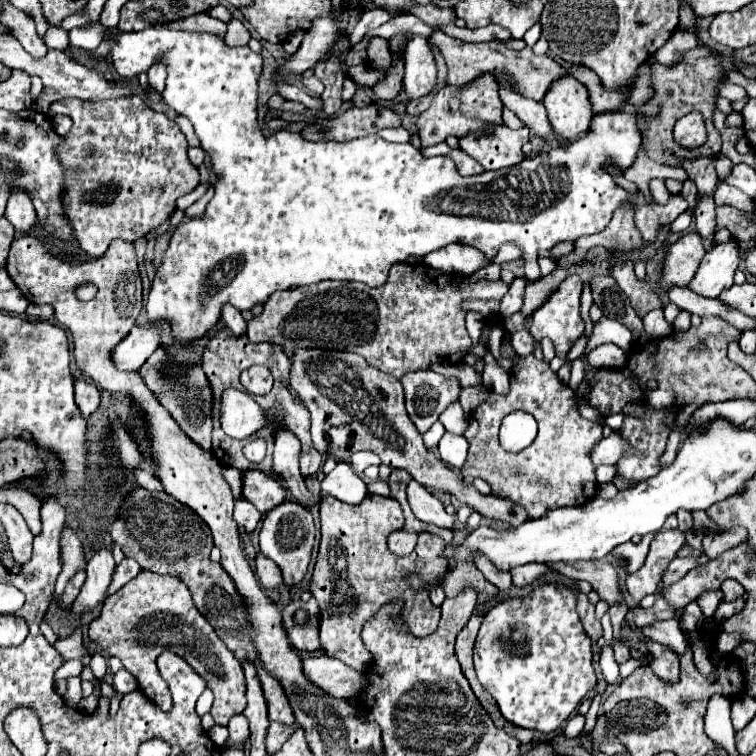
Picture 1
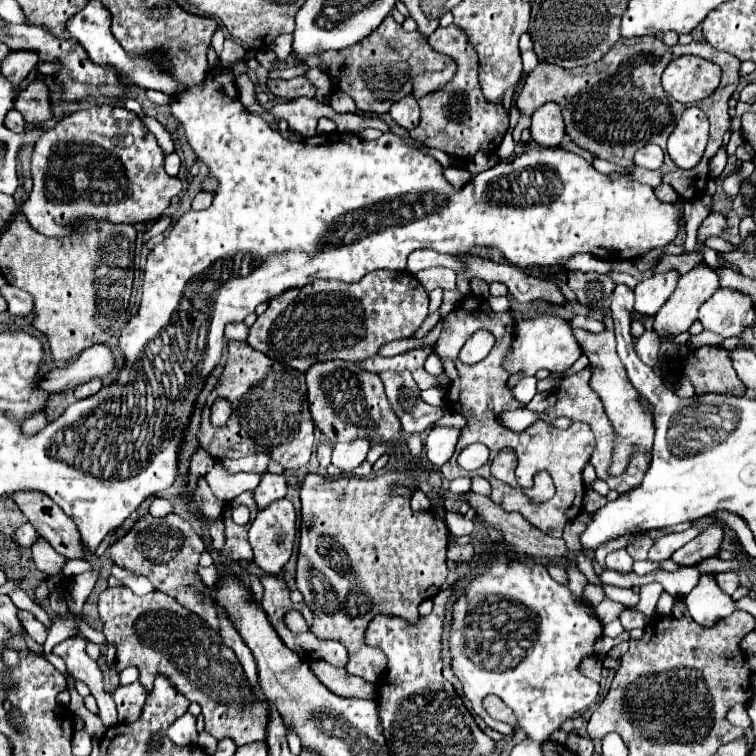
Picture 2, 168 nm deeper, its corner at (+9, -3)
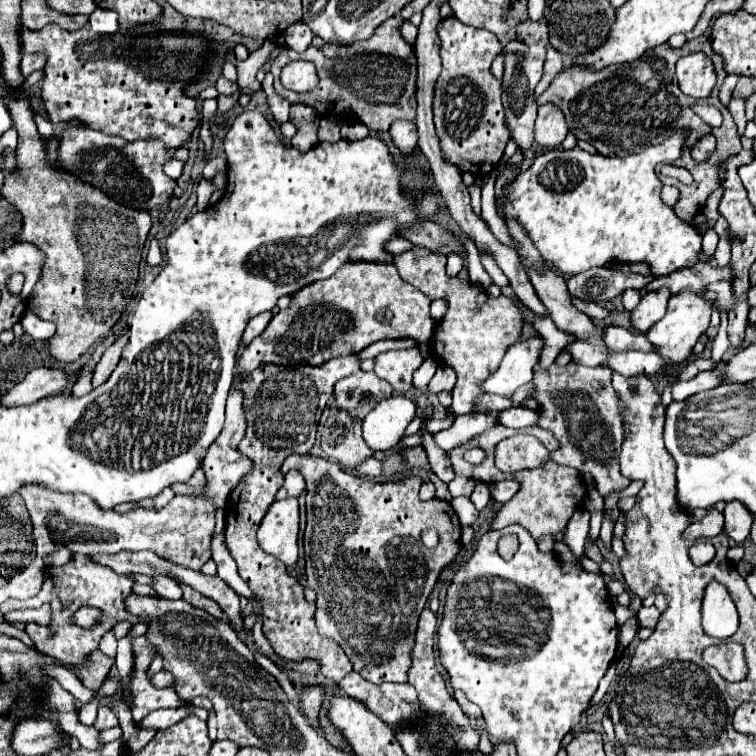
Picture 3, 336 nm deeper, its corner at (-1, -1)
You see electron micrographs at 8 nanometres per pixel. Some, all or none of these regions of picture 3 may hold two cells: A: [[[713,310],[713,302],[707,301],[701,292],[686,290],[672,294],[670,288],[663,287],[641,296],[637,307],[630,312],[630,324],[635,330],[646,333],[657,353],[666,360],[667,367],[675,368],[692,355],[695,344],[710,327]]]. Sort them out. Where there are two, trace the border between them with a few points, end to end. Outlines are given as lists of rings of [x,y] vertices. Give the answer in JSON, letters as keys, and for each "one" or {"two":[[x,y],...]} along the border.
{"A":{"two":[[672,294],[669,297],[664,315],[646,332]]}}

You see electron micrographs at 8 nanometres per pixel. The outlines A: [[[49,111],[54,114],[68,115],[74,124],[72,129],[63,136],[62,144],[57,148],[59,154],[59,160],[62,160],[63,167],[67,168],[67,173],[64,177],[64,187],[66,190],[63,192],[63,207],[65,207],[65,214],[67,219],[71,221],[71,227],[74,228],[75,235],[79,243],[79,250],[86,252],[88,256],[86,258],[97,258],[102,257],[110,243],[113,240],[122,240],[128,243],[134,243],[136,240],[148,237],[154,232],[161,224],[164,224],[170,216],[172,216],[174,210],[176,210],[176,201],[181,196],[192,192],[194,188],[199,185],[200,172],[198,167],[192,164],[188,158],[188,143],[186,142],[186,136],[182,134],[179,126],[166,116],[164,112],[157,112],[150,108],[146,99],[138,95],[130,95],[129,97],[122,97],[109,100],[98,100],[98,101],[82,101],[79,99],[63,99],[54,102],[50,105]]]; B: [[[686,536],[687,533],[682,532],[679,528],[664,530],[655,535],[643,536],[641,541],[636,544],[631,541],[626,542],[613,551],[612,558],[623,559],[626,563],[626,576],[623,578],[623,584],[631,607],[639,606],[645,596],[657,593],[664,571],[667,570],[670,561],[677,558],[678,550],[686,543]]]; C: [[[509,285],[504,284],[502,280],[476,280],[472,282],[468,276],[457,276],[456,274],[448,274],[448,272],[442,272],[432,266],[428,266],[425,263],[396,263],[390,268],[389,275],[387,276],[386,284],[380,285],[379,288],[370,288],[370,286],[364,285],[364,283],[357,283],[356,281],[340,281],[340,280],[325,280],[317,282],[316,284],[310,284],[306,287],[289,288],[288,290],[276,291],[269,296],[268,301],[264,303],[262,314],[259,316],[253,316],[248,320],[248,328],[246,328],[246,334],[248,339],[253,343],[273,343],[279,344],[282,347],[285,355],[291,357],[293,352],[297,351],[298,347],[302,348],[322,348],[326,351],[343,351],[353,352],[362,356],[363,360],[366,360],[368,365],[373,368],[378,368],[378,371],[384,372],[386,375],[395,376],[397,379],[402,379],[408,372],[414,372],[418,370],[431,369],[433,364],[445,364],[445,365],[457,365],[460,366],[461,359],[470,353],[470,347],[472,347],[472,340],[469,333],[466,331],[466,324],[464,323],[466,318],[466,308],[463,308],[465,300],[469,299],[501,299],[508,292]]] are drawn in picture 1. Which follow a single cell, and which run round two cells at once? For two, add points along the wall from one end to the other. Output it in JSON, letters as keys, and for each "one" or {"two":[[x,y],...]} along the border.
{"A":"one","B":{"two":[[653,535],[641,566],[636,571],[626,575]]},"C":"one"}

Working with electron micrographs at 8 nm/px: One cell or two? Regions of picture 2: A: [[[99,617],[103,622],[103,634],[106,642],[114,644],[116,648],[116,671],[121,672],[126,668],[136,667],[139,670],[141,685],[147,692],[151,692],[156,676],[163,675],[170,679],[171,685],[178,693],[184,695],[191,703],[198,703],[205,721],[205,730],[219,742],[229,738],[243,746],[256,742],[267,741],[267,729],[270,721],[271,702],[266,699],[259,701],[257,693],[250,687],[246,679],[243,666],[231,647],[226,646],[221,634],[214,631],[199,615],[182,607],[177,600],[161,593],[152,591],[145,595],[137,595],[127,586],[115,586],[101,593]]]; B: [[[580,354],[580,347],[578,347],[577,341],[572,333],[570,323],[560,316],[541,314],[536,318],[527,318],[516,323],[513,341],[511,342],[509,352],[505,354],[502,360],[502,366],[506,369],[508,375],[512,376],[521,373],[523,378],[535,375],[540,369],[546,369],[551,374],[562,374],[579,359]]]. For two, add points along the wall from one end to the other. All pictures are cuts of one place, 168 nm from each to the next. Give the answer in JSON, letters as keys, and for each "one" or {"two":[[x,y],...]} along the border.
{"A":"one","B":"one"}

